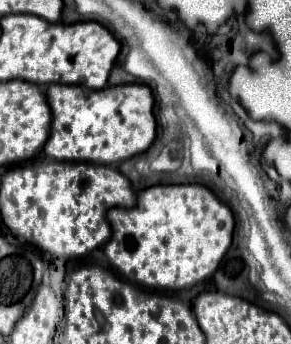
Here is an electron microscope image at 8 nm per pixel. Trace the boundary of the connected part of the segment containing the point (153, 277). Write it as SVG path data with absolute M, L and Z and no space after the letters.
M153 185L139 193L135 207L113 207L107 211L107 219L113 229L111 239L105 245L107 259L127 281L147 287L185 289L211 277L231 247L233 237L233 215L229 207L221 203L205 185Z

